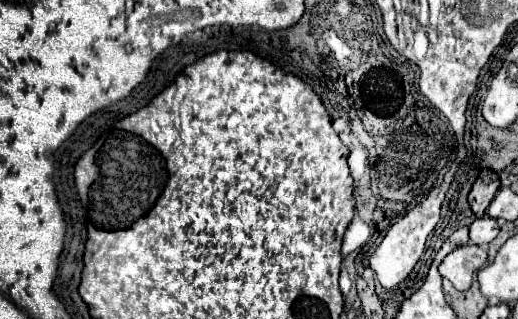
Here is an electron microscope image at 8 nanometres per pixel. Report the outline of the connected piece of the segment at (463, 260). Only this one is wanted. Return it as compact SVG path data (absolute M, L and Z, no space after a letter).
M461 245L453 249L439 265L441 277L449 279L455 289L465 291L471 285L473 273L487 263L487 251L481 245Z

